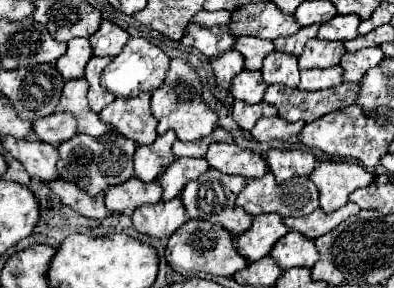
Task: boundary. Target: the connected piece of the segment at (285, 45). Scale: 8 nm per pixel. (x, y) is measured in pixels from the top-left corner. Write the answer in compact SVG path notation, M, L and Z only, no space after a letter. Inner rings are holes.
M313 24L313 26L307 26L307 28L301 28L297 34L289 36L289 38L277 38L273 40L275 44L275 50L277 52L285 52L285 54L293 54L293 56L299 56L307 44L307 40L315 38L317 36L317 30L319 26Z

